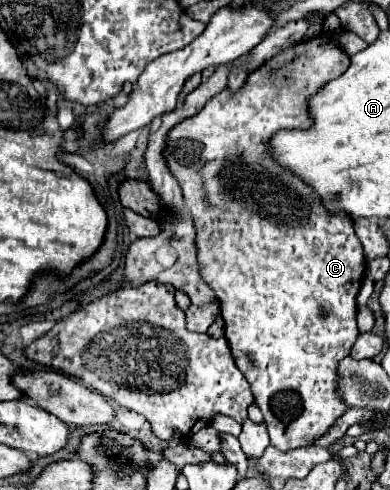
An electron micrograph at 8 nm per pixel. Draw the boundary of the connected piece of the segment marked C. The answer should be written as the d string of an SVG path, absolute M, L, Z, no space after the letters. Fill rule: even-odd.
M322 34L322 36L316 36L308 42L300 42L298 46L284 50L282 54L274 56L270 62L262 64L258 70L248 74L246 84L236 94L222 90L210 102L206 102L202 112L198 112L196 116L186 118L180 124L176 124L168 132L166 146L164 146L164 152L162 152L164 160L170 168L170 174L178 180L178 184L182 188L184 204L194 218L200 274L208 282L208 286L214 290L214 294L220 302L222 318L226 322L224 324L226 340L230 344L232 358L234 358L236 366L240 368L240 372L250 382L250 388L254 392L254 402L260 406L260 410L264 414L264 422L266 422L268 432L270 432L270 444L276 446L278 450L310 446L314 442L314 438L322 436L334 424L334 420L338 416L342 416L342 412L346 412L344 402L336 394L336 366L338 366L338 360L342 356L350 354L350 348L354 346L354 342L360 334L358 326L356 326L356 296L360 292L360 282L362 282L364 272L366 272L366 260L364 260L364 254L362 254L362 244L354 234L352 218L346 216L346 214L336 214L336 216L326 214L326 210L322 210L322 204L318 202L318 194L310 194L310 190L306 190L306 186L302 186L302 182L294 182L294 178L286 178L286 174L278 174L278 170L274 170L274 162L270 162L270 158L262 158L262 150L266 150L264 144L276 130L310 126L310 118L308 118L308 110L306 110L306 98L310 94L316 94L326 82L338 78L346 70L348 64L350 64L350 58L338 46L334 36ZM322 308L326 310L326 316L320 316Z

